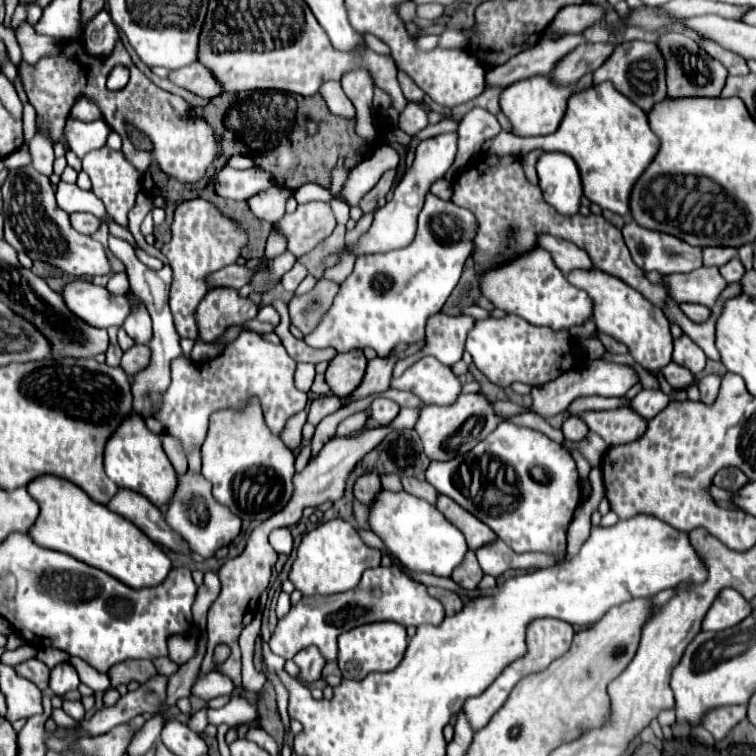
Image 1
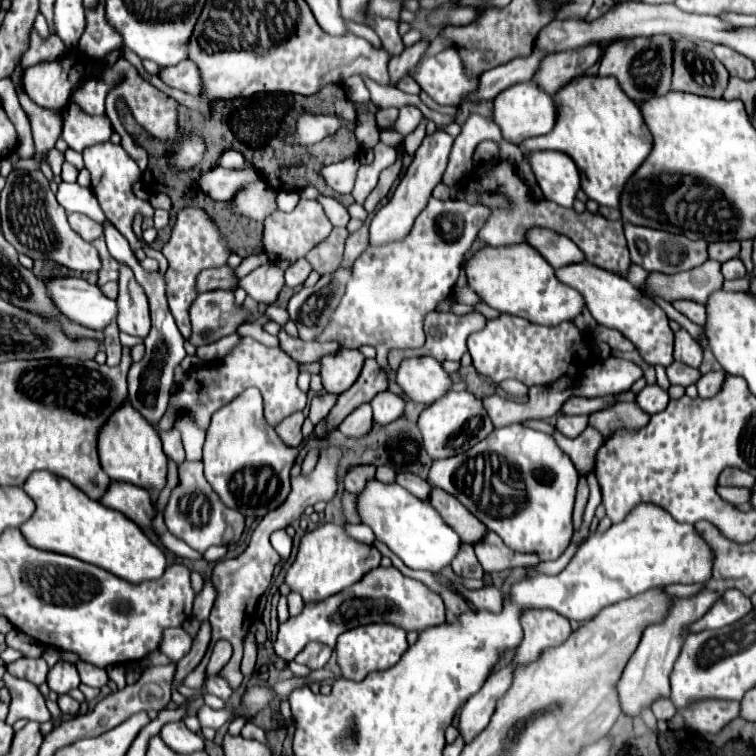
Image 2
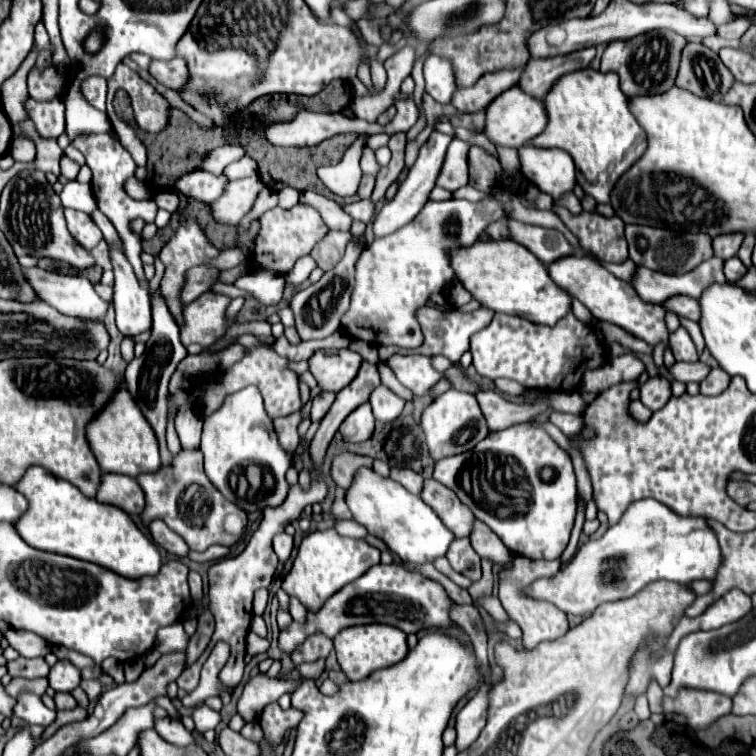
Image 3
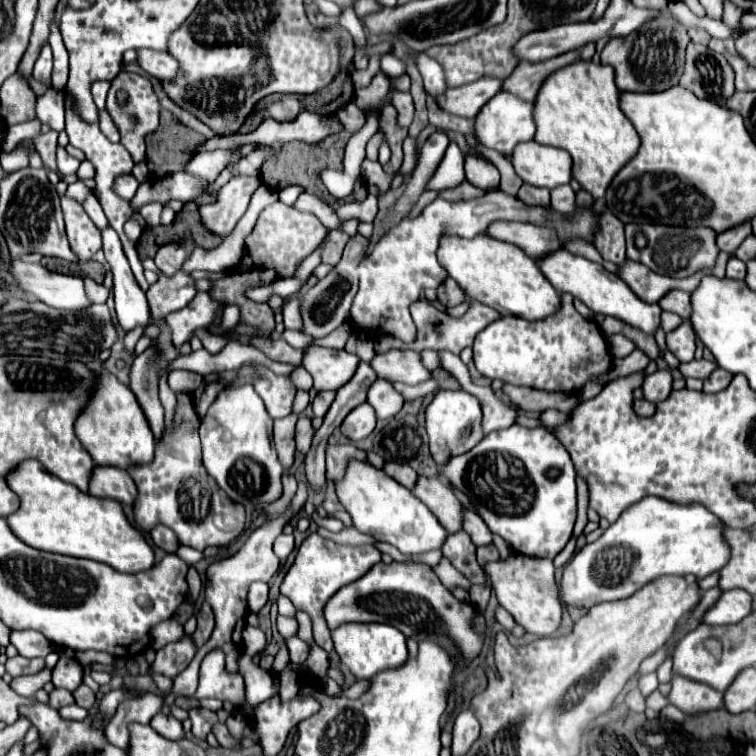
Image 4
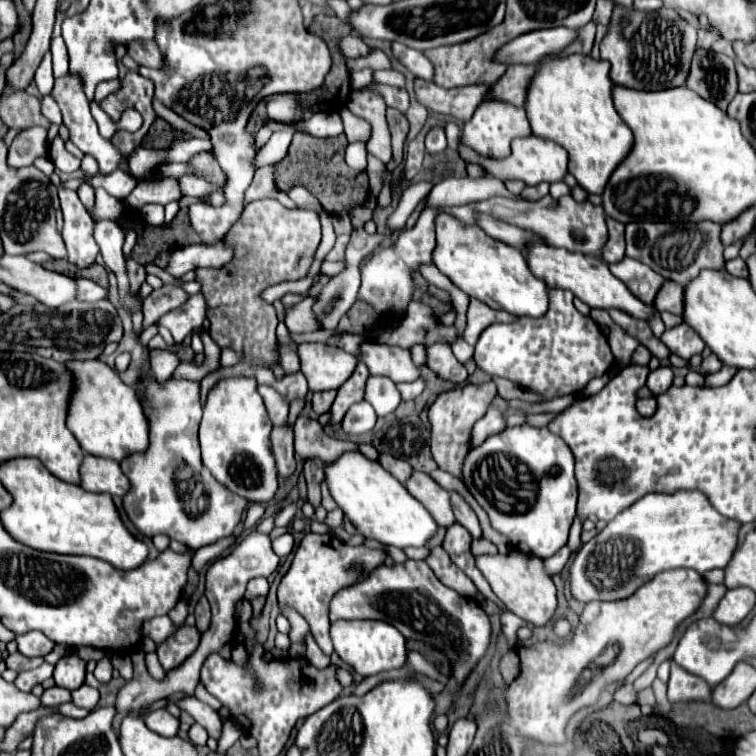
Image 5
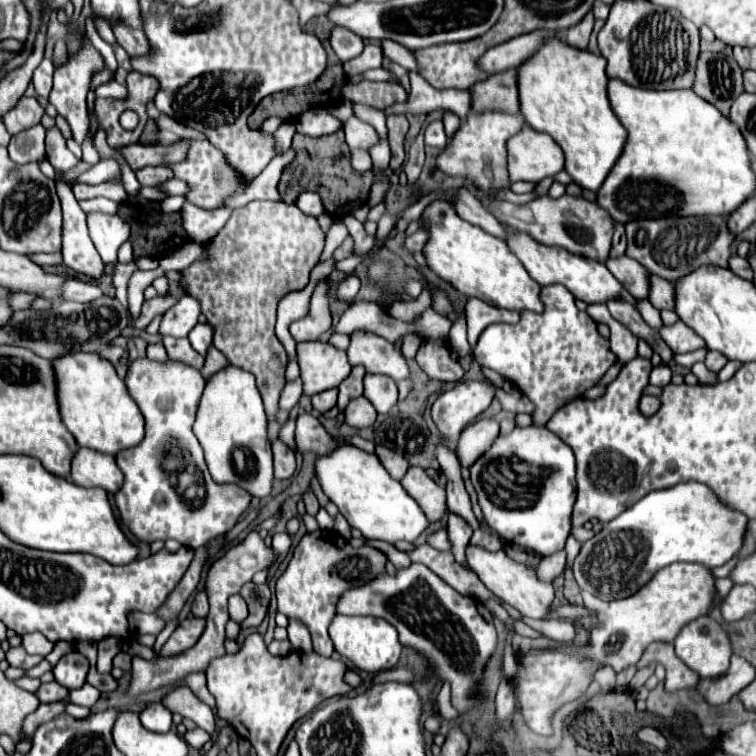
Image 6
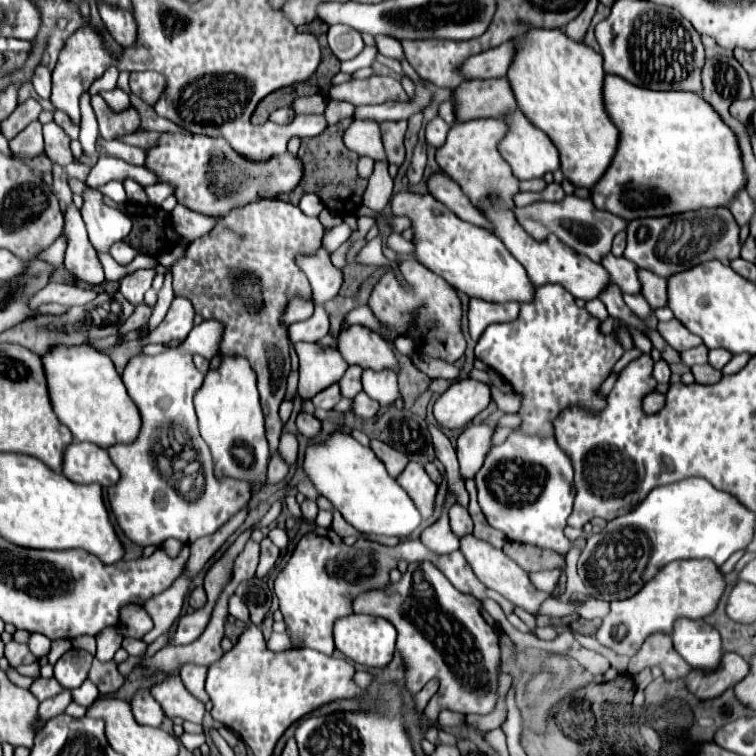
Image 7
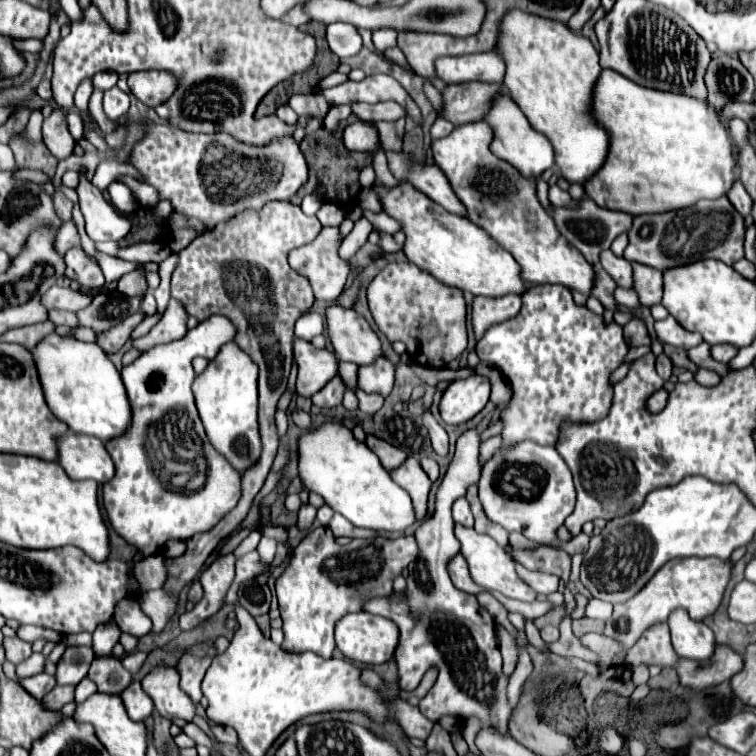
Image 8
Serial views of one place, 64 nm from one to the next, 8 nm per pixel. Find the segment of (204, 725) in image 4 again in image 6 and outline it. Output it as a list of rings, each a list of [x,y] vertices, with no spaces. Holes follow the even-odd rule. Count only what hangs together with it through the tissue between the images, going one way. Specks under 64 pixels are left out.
[[[196,728],[196,730],[192,730],[192,732],[186,732],[186,734],[184,734],[184,740],[186,740],[192,748],[202,748],[202,746],[210,740],[210,736],[208,736],[208,732],[204,732],[202,728]]]

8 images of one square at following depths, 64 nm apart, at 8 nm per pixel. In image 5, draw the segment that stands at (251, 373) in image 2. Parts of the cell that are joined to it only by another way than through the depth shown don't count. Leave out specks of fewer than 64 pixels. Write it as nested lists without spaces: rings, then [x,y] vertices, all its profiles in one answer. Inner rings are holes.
[[[258,386],[260,396],[268,408],[268,416],[274,426],[284,426],[288,420],[288,402],[270,386]]]

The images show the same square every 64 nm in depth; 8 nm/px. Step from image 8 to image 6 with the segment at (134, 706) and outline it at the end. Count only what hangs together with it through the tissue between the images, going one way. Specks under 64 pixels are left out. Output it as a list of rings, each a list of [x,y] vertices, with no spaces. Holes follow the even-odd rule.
[[[160,702],[148,704],[140,714],[140,722],[144,728],[152,732],[168,732],[172,726],[172,714],[168,708],[164,708]]]

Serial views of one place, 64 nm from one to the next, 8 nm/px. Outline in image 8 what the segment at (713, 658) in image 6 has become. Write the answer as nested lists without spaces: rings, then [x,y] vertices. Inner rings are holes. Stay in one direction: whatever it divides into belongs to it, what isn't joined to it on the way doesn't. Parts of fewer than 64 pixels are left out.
[[[682,608],[668,616],[672,646],[678,656],[692,660],[708,660],[714,652],[716,640],[704,622],[696,622]]]

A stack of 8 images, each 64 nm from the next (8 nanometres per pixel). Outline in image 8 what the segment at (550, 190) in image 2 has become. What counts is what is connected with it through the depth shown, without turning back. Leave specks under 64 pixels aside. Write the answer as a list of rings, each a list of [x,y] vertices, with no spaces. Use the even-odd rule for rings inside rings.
[[[496,94],[492,100],[492,108],[488,108],[488,114],[484,116],[484,122],[490,124],[492,134],[492,142],[490,142],[490,150],[500,156],[502,160],[510,162],[514,168],[518,168],[524,176],[540,176],[544,170],[554,166],[554,150],[548,142],[548,138],[544,138],[540,132],[536,132],[526,116],[520,112],[520,108],[512,102],[512,98],[508,94],[500,96]]]

